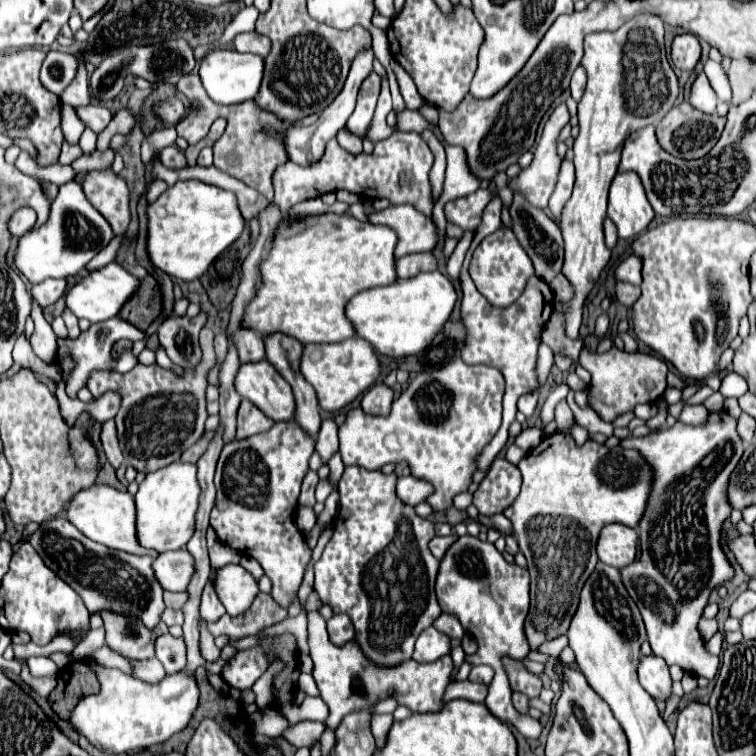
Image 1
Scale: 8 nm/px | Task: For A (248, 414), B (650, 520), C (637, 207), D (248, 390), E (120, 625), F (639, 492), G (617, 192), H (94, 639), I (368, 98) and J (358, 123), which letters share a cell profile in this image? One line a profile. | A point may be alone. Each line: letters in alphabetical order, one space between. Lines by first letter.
A
B
C G
D
E
F
H
I J

